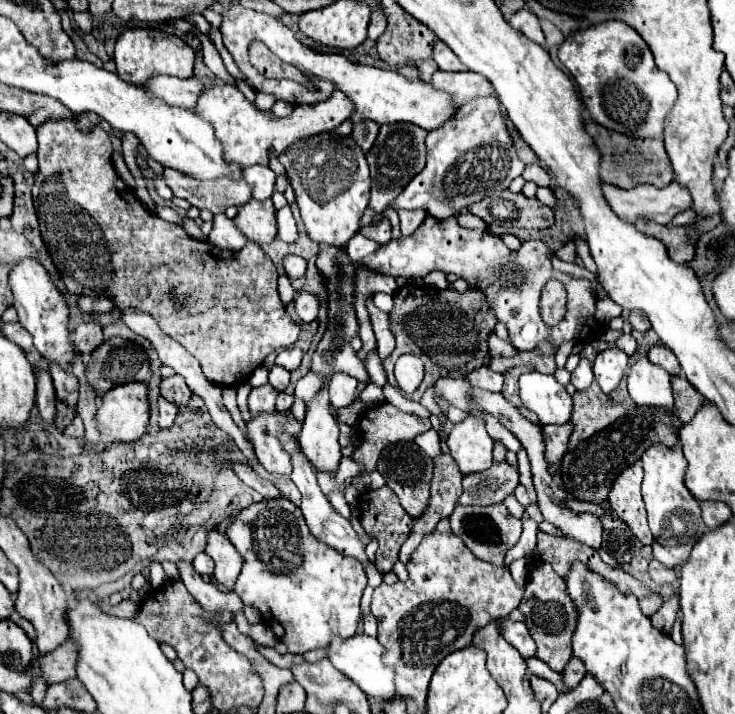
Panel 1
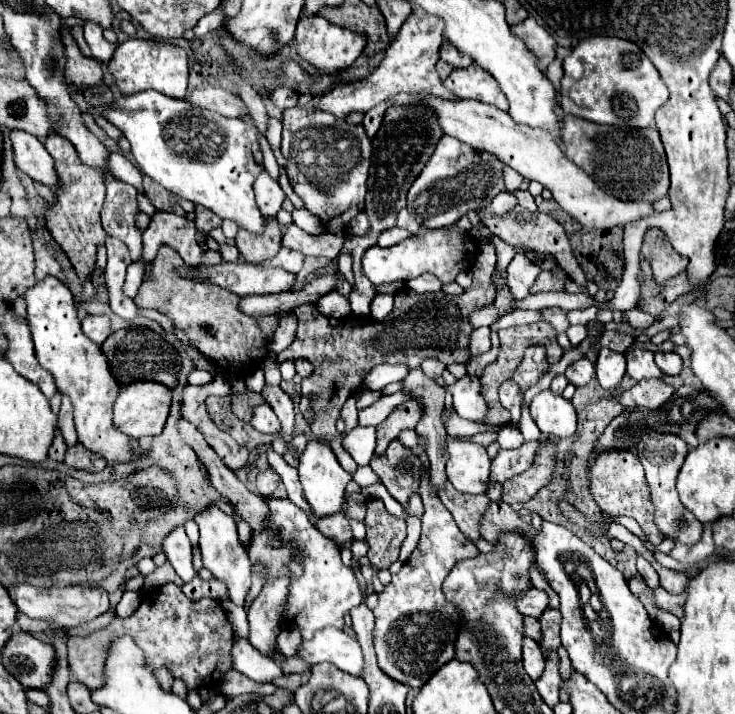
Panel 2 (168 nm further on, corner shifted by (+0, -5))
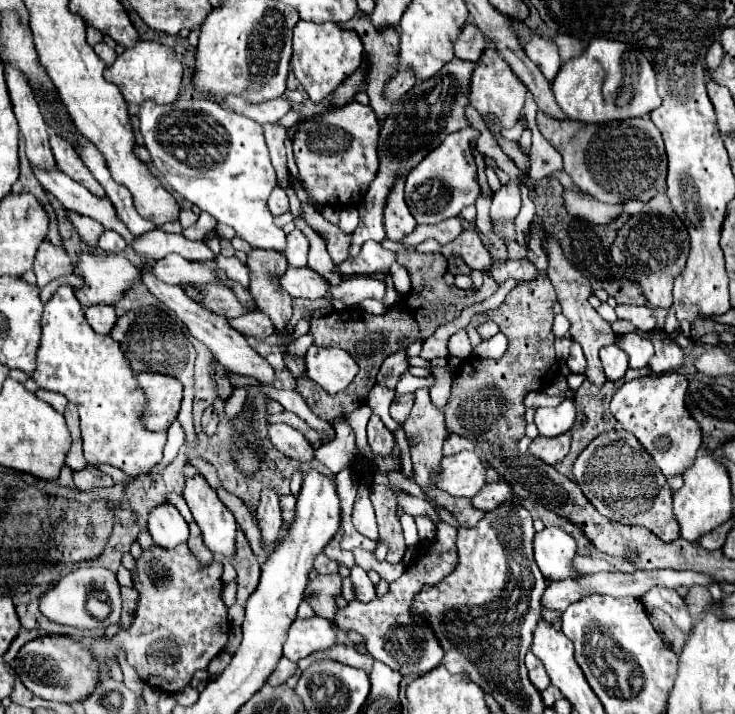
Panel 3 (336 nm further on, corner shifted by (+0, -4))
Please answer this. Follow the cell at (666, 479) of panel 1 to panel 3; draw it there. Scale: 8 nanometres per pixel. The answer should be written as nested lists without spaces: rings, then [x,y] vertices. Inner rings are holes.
[[[663,373],[661,377],[639,377],[627,381],[611,401],[611,413],[625,431],[631,431],[653,455],[657,467],[669,479],[671,489],[683,485],[683,471],[693,465],[701,449],[701,427],[685,407],[689,381],[681,373]]]

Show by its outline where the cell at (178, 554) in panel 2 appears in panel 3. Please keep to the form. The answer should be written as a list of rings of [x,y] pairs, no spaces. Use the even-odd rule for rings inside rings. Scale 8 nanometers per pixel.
[[[171,503],[157,505],[149,513],[147,527],[149,527],[149,533],[151,533],[153,541],[159,547],[165,547],[165,549],[173,549],[179,543],[189,539],[187,521],[181,517],[181,513]]]

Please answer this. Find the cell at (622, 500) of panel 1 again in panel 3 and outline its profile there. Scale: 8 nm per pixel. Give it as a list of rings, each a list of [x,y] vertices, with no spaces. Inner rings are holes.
[[[613,429],[593,439],[593,443],[589,443],[589,447],[585,447],[585,451],[577,457],[577,463],[573,465],[573,477],[591,505],[607,519],[645,527],[667,543],[679,537],[679,527],[673,519],[673,491],[653,457],[635,439],[635,435]]]

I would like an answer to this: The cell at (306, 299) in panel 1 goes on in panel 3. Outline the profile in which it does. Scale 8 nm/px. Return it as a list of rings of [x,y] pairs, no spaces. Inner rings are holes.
[[[351,277],[345,279],[339,287],[331,287],[333,297],[345,301],[349,307],[355,303],[361,303],[363,299],[385,299],[387,293],[387,283],[381,279],[373,279],[373,277]]]

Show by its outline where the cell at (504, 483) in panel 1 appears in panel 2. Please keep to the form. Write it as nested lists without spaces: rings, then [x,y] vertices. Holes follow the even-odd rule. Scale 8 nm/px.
[[[539,440],[531,442],[531,444],[523,444],[517,450],[501,450],[493,460],[489,480],[503,484],[509,478],[525,472],[529,468],[529,464],[533,462],[533,452],[537,450],[537,444],[539,444]]]

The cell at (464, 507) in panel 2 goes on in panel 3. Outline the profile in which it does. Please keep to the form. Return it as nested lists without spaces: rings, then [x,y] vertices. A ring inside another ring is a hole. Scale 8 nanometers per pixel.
[[[421,387],[415,391],[415,405],[409,413],[409,417],[405,419],[403,423],[403,429],[405,429],[405,435],[407,435],[407,443],[411,447],[411,461],[413,461],[413,471],[415,471],[415,483],[419,487],[427,487],[431,483],[431,475],[437,471],[439,467],[439,461],[443,457],[441,453],[441,447],[443,447],[443,441],[447,439],[447,429],[445,429],[445,423],[443,423],[443,411],[437,409],[431,399],[429,399],[429,389],[427,387]]]

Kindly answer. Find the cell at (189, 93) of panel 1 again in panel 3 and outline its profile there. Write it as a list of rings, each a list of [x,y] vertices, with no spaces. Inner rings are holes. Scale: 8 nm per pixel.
[[[229,97],[221,103],[223,107],[229,107],[231,111],[237,111],[245,117],[251,117],[255,119],[257,123],[265,125],[265,123],[275,123],[277,119],[281,119],[293,105],[279,97],[279,99],[273,99],[273,101],[265,101],[265,103],[259,103],[259,105],[251,105],[251,103],[245,103],[245,99],[235,99],[235,97]]]

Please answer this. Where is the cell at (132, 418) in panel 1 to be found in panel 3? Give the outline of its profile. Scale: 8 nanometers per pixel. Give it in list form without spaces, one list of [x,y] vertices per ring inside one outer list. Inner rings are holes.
[[[139,373],[137,379],[149,403],[149,409],[143,415],[145,425],[149,425],[151,431],[167,431],[169,425],[177,419],[183,399],[181,381],[159,373]]]

